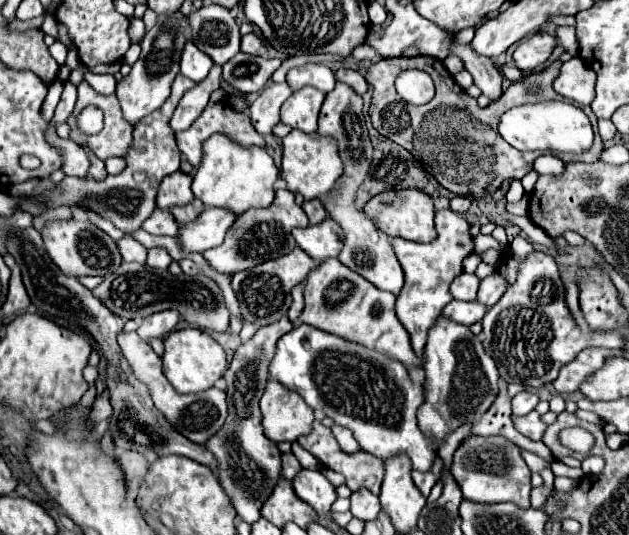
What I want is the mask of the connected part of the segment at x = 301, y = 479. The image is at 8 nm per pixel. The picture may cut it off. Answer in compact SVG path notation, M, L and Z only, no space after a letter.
M301 470L293 478L295 494L315 508L317 514L329 514L333 502L337 500L335 486L319 470Z

